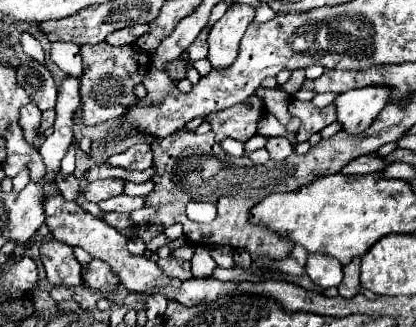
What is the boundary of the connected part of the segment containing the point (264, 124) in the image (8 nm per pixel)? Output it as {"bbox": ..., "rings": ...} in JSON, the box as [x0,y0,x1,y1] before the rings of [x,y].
{"bbox":[258,112,296,140],"rings":[[[264,112],[262,120],[258,120],[258,126],[260,126],[260,134],[264,134],[264,136],[288,136],[290,140],[294,140],[294,136],[296,136],[294,132],[286,134],[286,128],[276,120],[276,116],[272,116],[268,112]]]}

